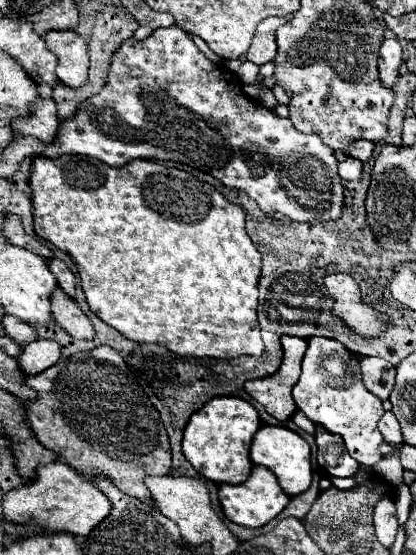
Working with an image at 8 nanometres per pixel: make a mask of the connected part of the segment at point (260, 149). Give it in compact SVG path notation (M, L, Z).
M171 25L171 27L163 27L163 29L157 29L153 31L147 39L143 41L135 41L135 39L129 39L125 41L125 45L121 45L121 49L115 53L113 61L111 61L111 71L109 71L109 77L107 77L107 83L105 87L93 95L85 105L81 105L79 113L71 119L67 119L61 127L59 127L59 133L55 137L53 143L49 143L47 147L37 141L37 139L19 139L19 151L23 157L29 157L29 155L45 155L45 157L59 157L59 155L87 155L87 157L95 157L111 167L123 167L127 165L129 161L133 159L153 159L153 161L179 161L179 163L185 163L185 165L191 165L195 169L201 169L205 173L209 173L211 177L219 179L225 187L229 189L239 189L239 191L245 191L251 199L257 201L257 205L261 207L261 211L265 213L283 213L287 215L289 219L295 219L295 221L335 221L341 217L341 211L343 211L343 199L345 199L345 187L341 185L341 177L337 173L337 161L333 157L333 149L329 149L327 145L321 143L319 135L303 135L301 131L297 131L289 119L281 119L277 117L271 109L267 109L265 105L261 105L259 101L247 97L243 93L243 85L241 81L231 75L227 69L219 67L219 65L213 65L199 49L197 45L193 43L193 39L183 31L179 29L177 25Z

